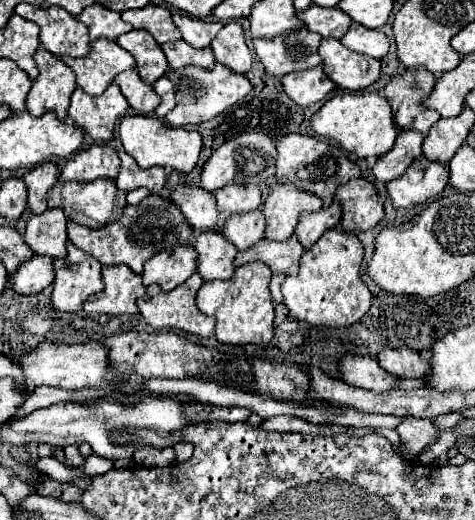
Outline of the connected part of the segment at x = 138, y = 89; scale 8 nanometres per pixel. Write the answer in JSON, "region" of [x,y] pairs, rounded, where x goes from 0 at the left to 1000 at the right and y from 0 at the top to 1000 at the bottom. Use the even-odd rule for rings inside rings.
{"region":[[[284,133],[251,140],[242,148],[242,160],[251,163],[251,171],[263,183],[263,190],[272,194],[272,202],[280,210],[288,210],[293,217],[318,217],[331,210],[331,202],[339,194],[335,183],[322,175],[322,163],[297,156],[297,148]]]}

